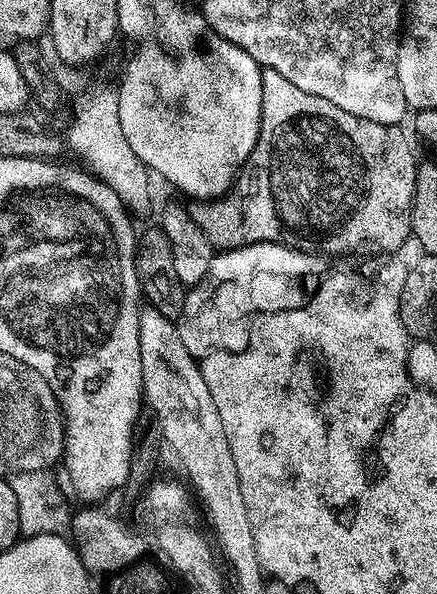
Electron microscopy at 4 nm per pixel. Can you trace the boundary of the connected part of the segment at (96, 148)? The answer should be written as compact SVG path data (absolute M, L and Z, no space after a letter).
M90 84L74 100L74 121L64 132L65 143L80 156L83 156L92 169L93 175L107 185L122 199L122 203L135 217L146 220L154 212L155 173L128 146L124 130L120 130L120 110L118 94L113 87Z

